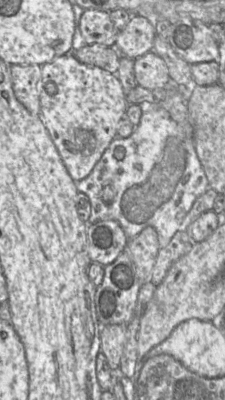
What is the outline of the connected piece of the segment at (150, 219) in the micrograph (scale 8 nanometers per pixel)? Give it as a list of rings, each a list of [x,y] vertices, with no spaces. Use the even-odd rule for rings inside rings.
[[[160,105],[139,106],[143,112],[134,132],[127,138],[113,139],[92,172],[86,178],[74,183],[78,191],[85,194],[90,201],[89,224],[115,220],[128,239],[136,237],[147,227],[153,227],[158,235],[159,246],[163,248],[180,230],[195,200],[209,188],[209,182],[197,157],[193,138],[187,137],[182,128]]]

